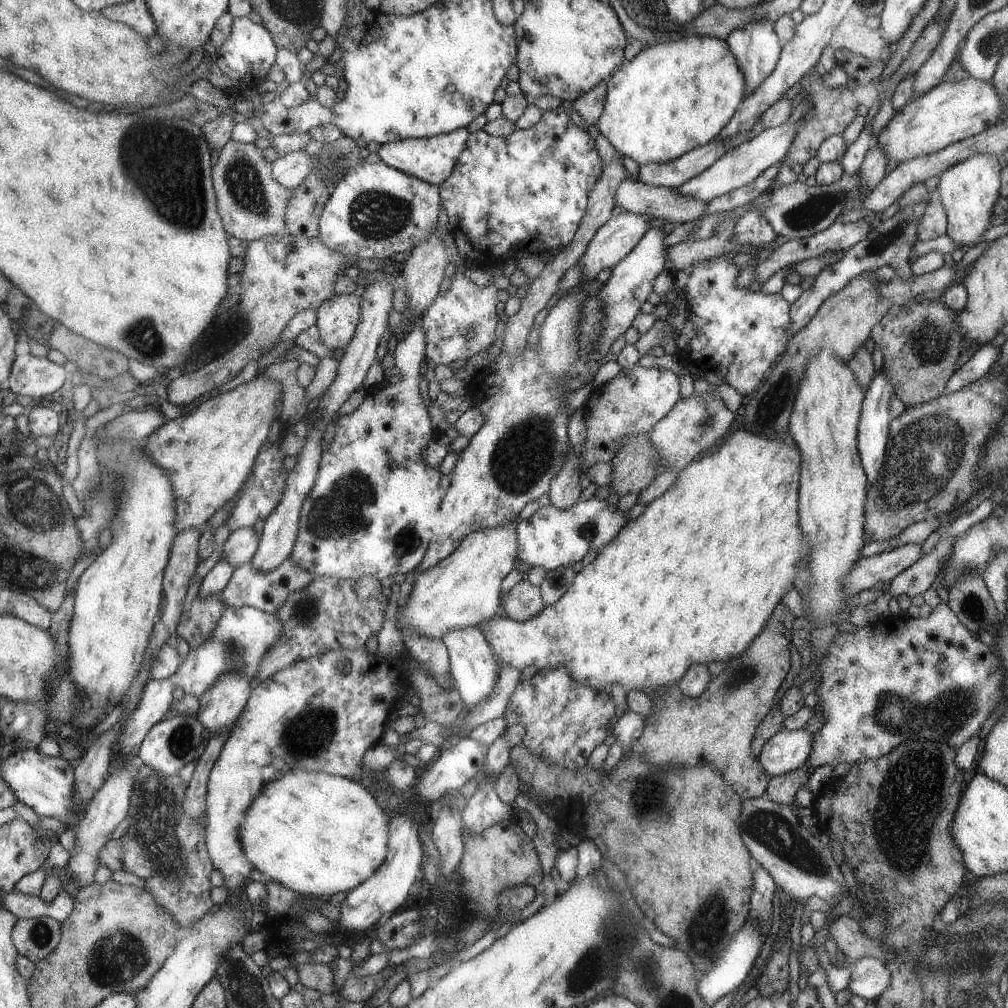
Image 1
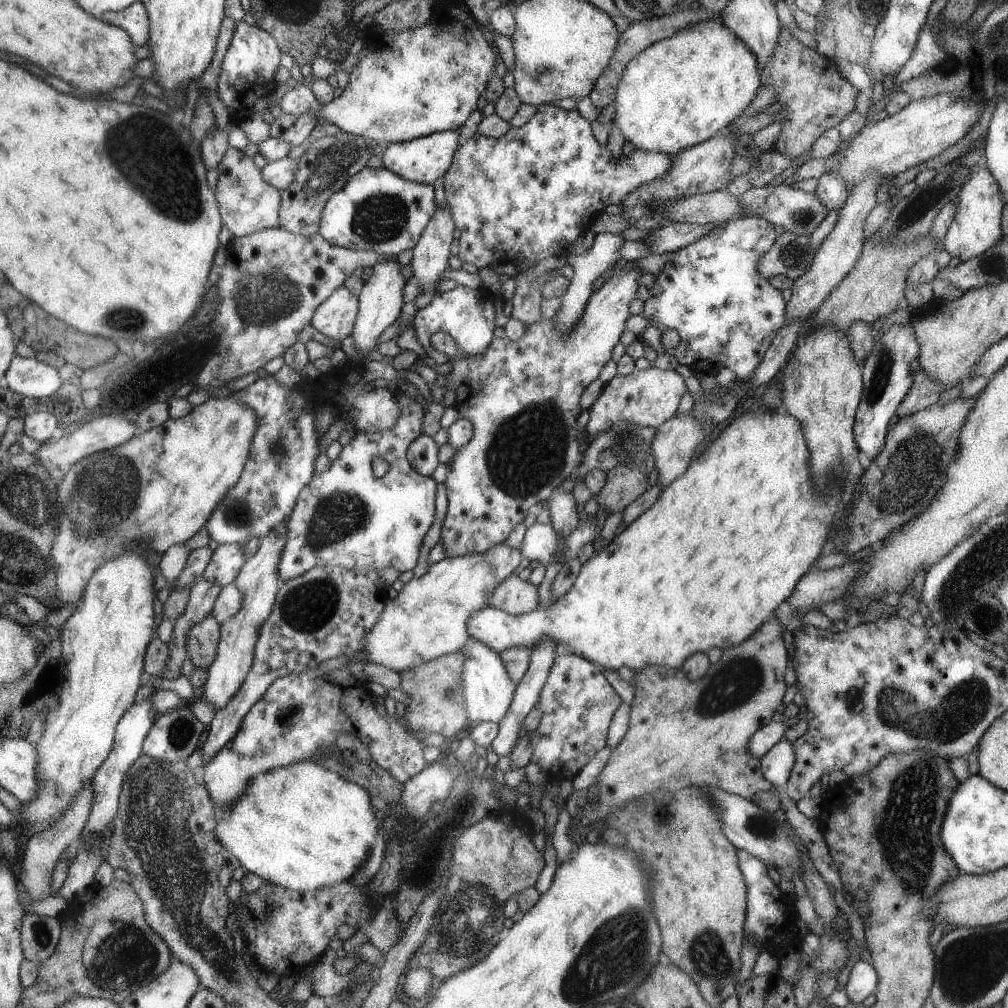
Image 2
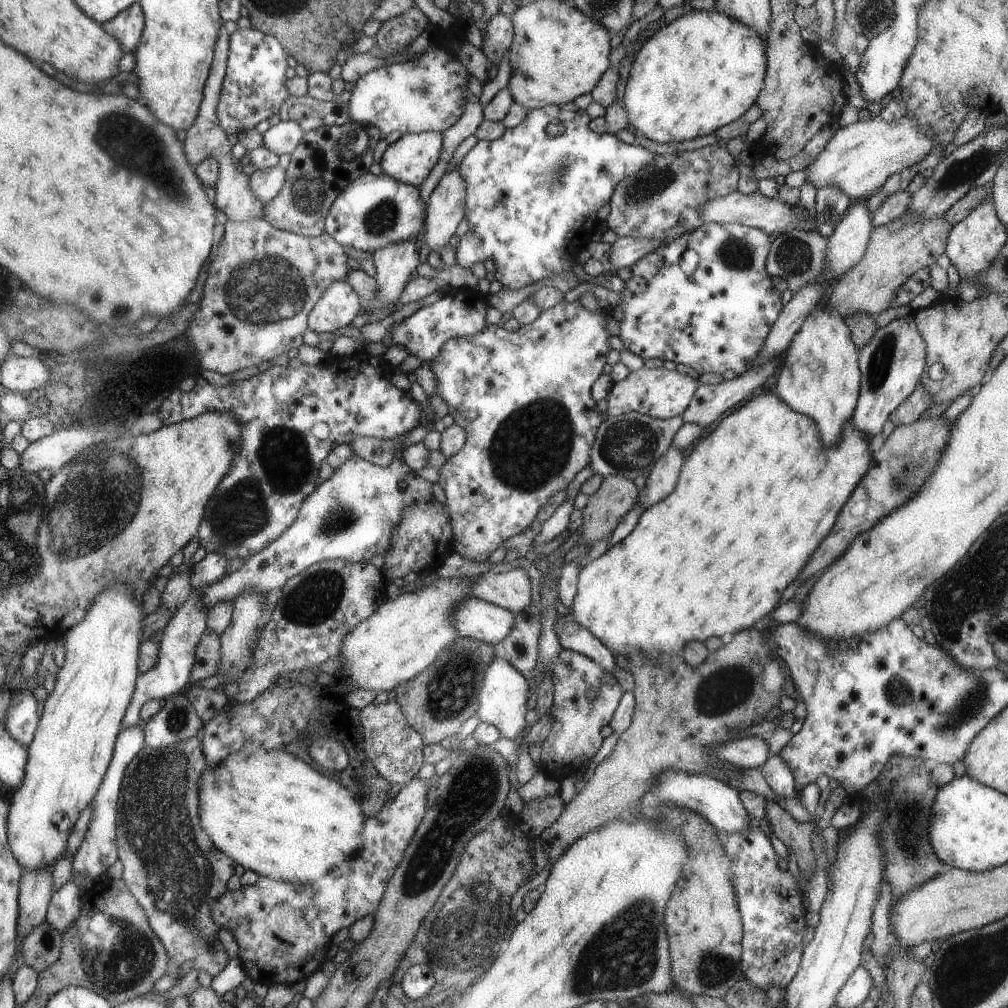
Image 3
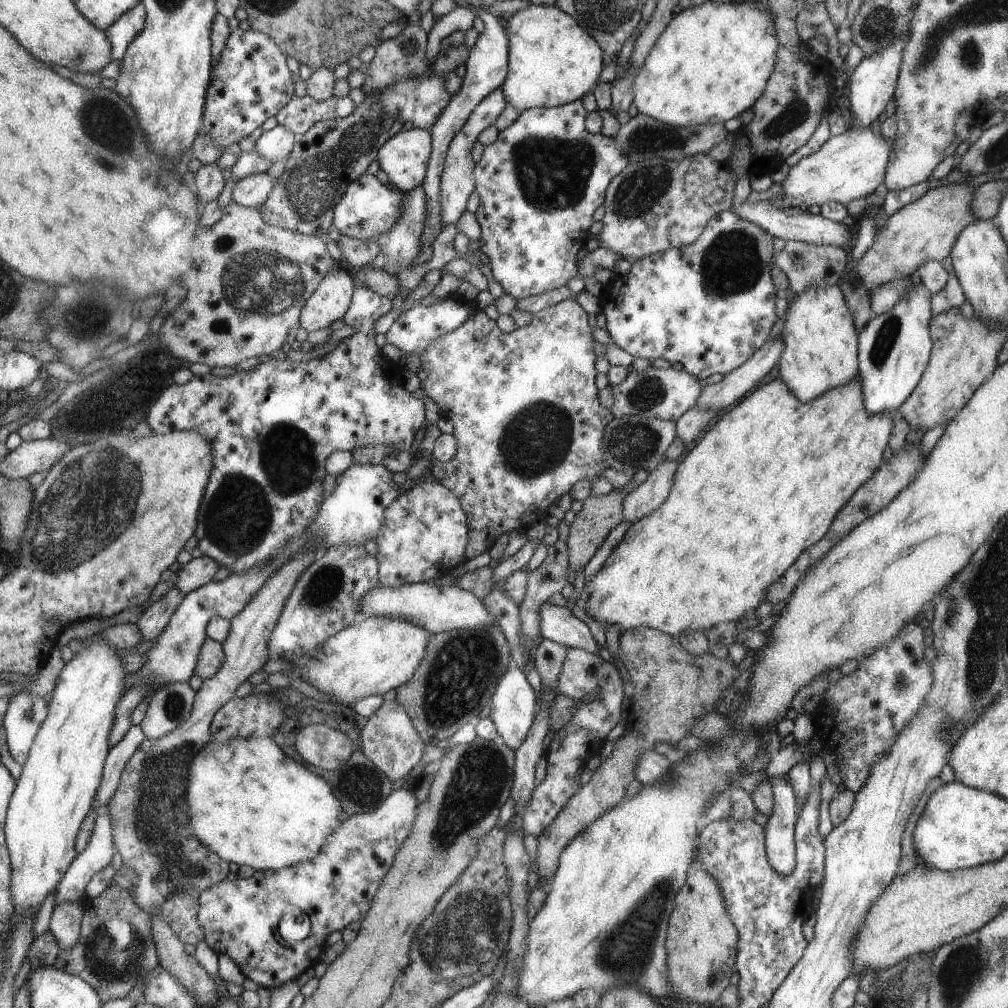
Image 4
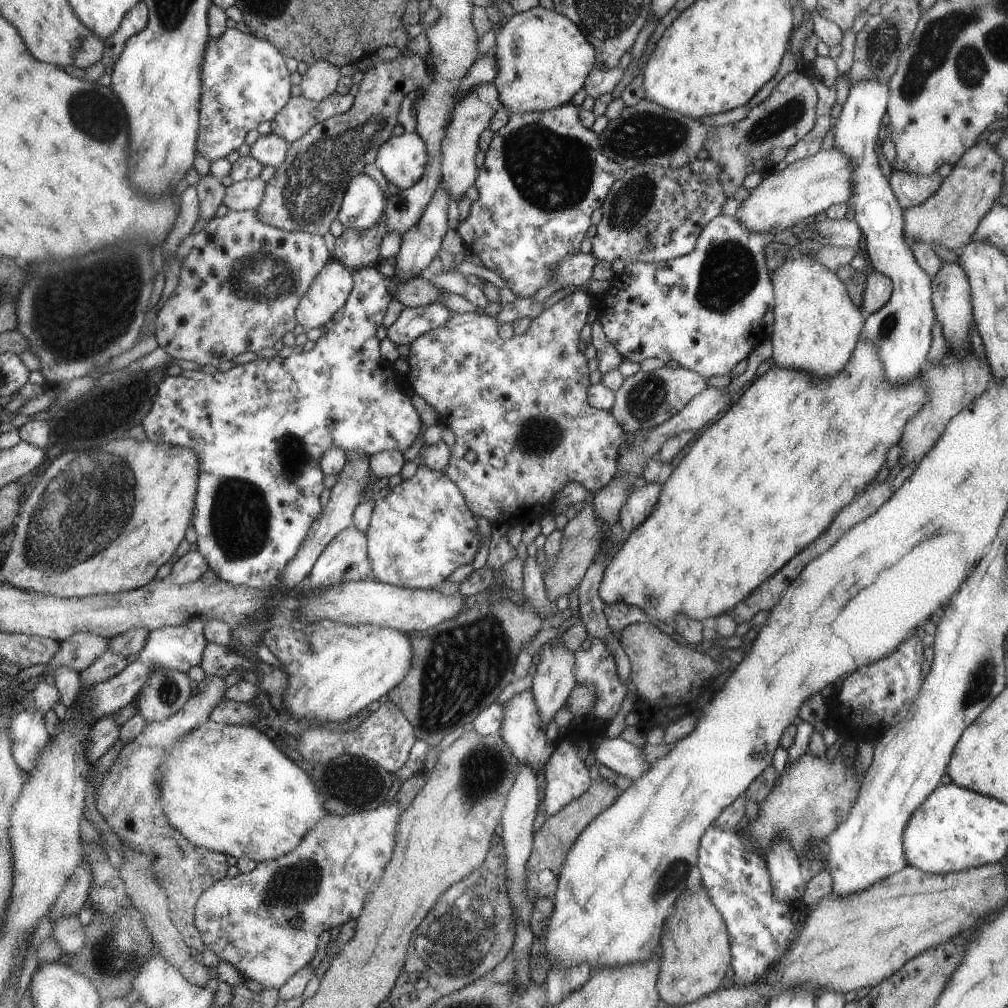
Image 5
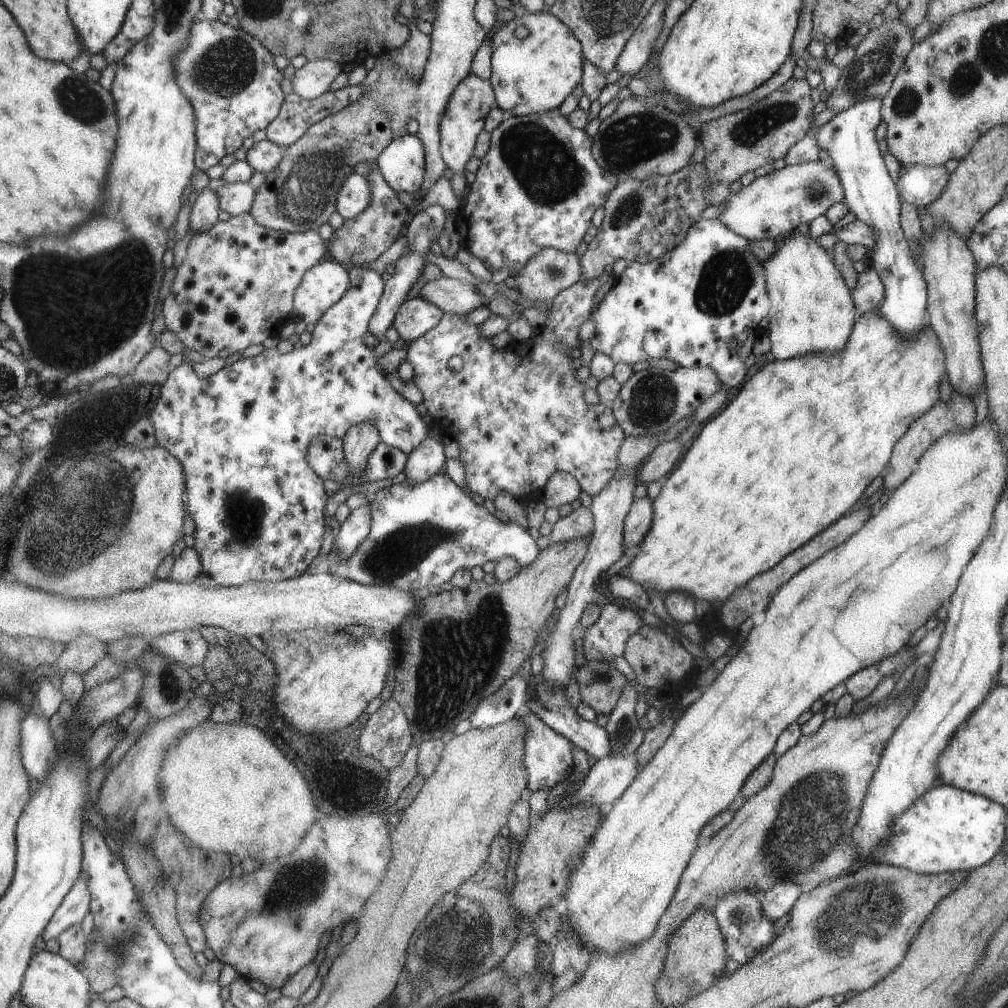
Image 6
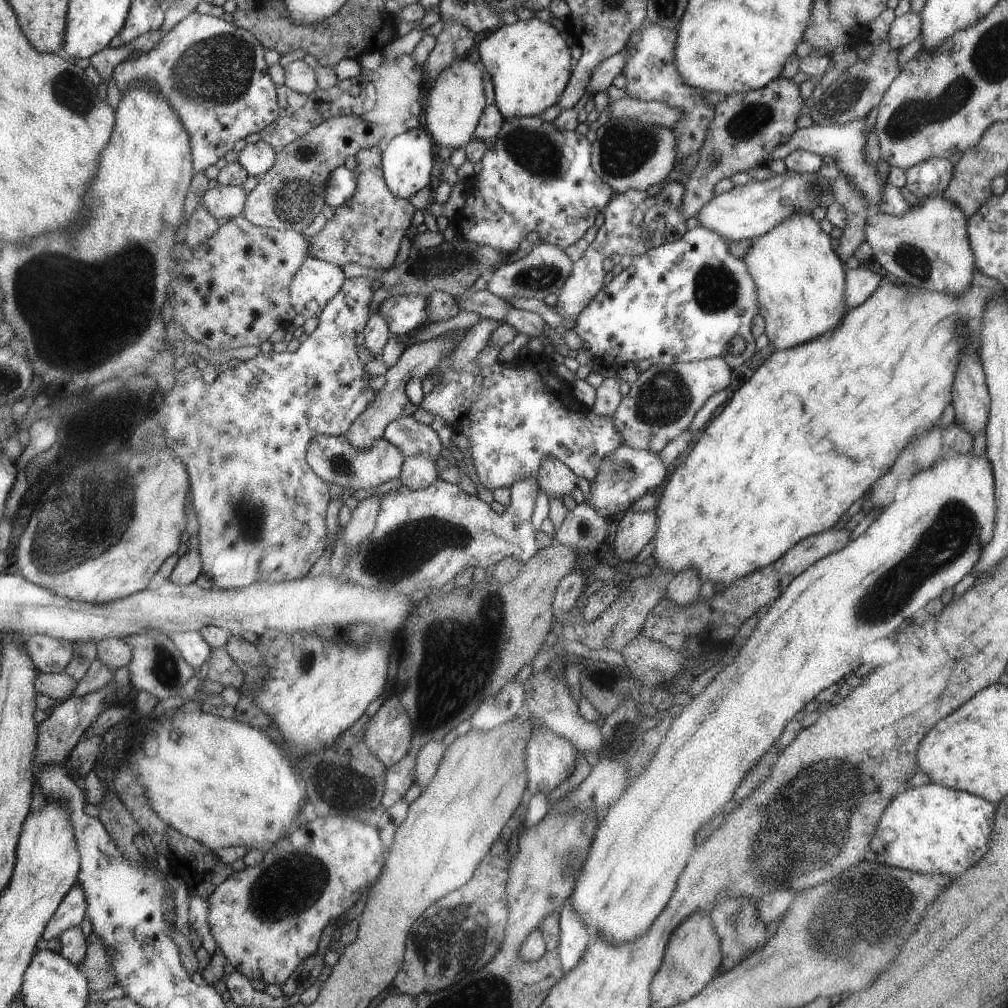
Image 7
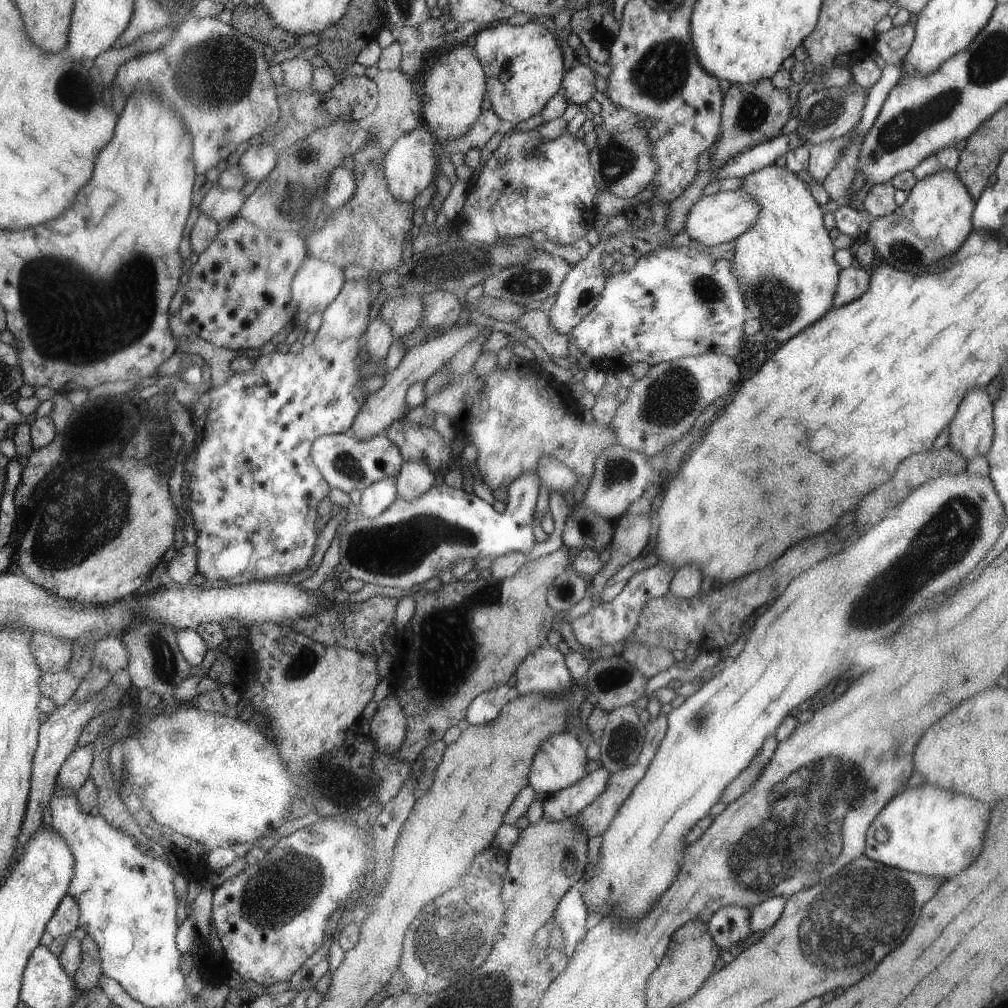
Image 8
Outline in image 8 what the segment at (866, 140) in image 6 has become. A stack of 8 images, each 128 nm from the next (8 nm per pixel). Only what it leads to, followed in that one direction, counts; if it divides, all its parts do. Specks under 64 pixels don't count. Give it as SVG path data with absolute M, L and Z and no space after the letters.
M792 131L789 134L773 137L768 141L759 143L747 152L735 156L729 162L723 164L715 171L715 178L741 178L757 172L762 168L771 166L779 156L784 156L793 151L799 145L803 145L801 133Z

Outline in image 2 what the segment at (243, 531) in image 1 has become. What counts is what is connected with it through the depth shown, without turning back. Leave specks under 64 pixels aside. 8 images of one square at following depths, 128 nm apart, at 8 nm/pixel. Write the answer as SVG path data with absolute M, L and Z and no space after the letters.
M218 544L205 570L201 572L200 579L217 582L220 587L233 582L245 560L241 547L239 544Z

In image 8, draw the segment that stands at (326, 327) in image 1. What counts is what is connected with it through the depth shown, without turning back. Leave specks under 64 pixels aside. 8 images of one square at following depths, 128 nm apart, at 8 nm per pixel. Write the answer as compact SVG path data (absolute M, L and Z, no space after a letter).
M308 255L290 286L297 312L321 314L345 280L341 267Z

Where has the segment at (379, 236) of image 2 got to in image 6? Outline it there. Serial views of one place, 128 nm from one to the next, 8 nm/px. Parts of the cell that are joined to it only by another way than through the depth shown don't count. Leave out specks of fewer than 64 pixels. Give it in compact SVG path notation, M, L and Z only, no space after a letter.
M351 172L339 188L336 211L342 220L354 219L370 203L370 183L366 177Z

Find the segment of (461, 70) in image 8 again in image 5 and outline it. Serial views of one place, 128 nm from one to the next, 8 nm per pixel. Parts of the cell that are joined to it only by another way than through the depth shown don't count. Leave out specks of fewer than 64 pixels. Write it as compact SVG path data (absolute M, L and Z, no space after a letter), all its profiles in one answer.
M493 83L481 84L469 90L450 112L450 122L446 124L445 138L442 139L442 178L451 200L457 201L459 196L464 196L467 188L473 185L478 175L473 159L478 151L478 138L483 129L489 126L491 117L500 107L499 95Z

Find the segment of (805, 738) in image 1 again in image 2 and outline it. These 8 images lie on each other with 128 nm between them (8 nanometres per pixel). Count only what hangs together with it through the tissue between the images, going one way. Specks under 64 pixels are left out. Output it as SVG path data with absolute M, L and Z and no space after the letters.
M782 738L760 759L762 760L762 775L766 777L767 782L779 788L783 787L787 782L791 766L795 762L792 742L787 742L785 738Z

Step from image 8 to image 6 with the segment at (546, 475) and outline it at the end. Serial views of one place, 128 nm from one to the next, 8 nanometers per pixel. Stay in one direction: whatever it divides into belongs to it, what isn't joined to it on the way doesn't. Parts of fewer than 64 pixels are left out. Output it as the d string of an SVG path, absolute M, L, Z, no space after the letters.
M555 471L553 475L547 479L543 487L543 500L546 508L549 506L558 507L561 504L570 503L577 499L580 489L579 482L567 474L567 472Z

